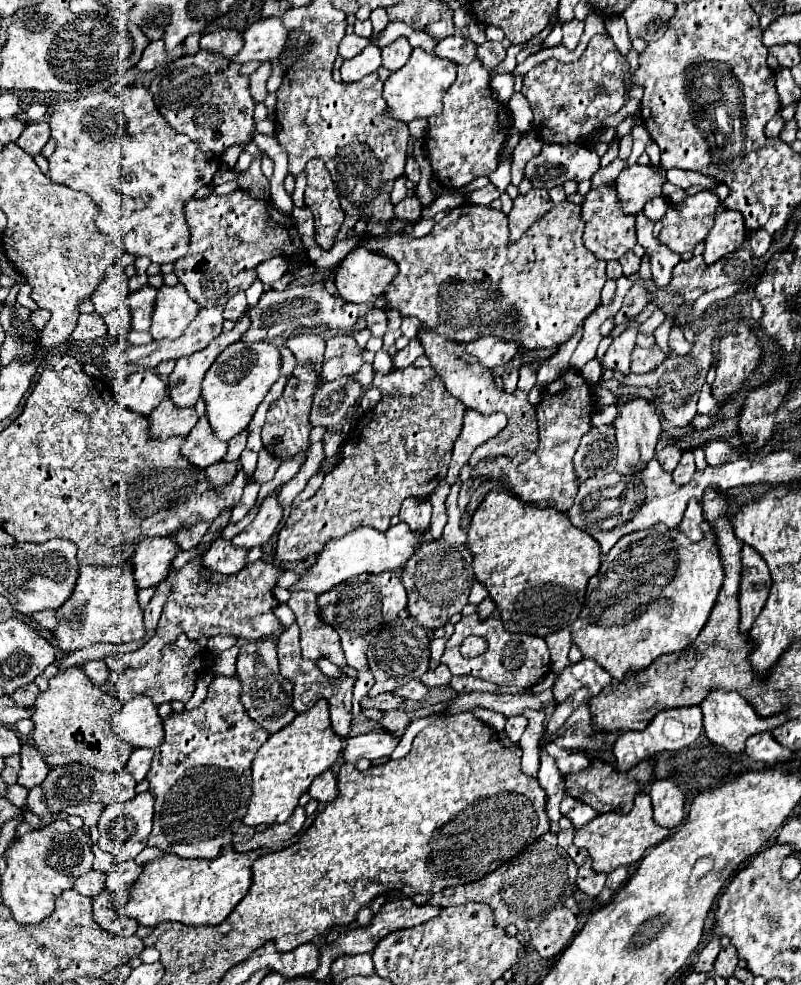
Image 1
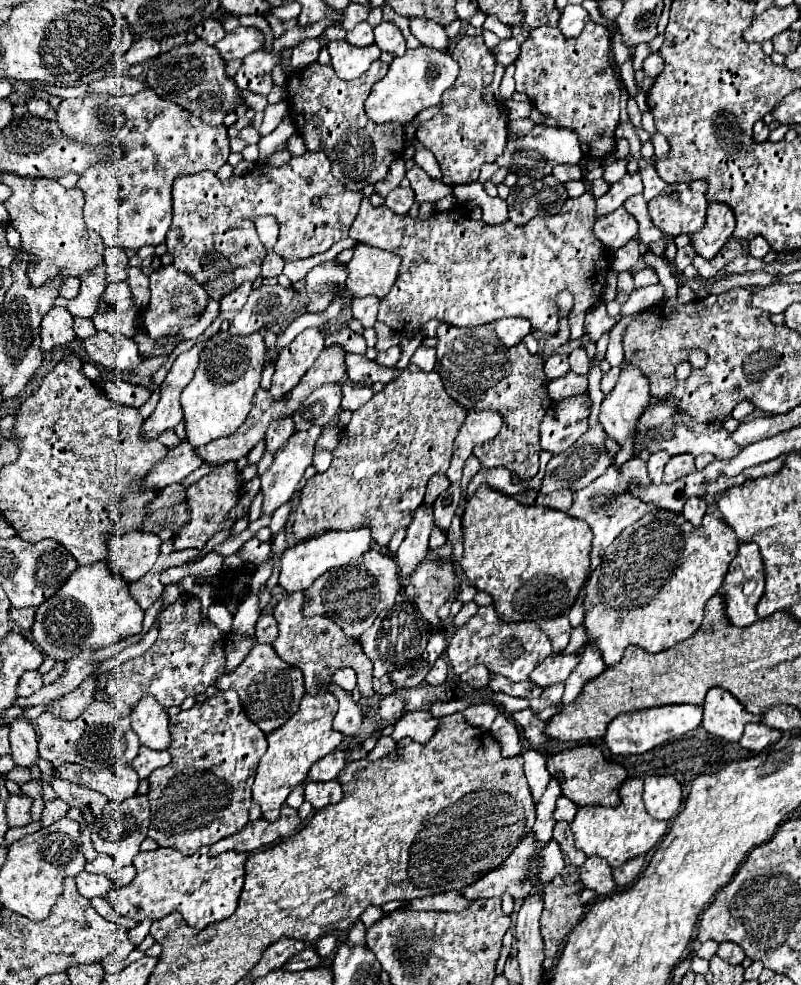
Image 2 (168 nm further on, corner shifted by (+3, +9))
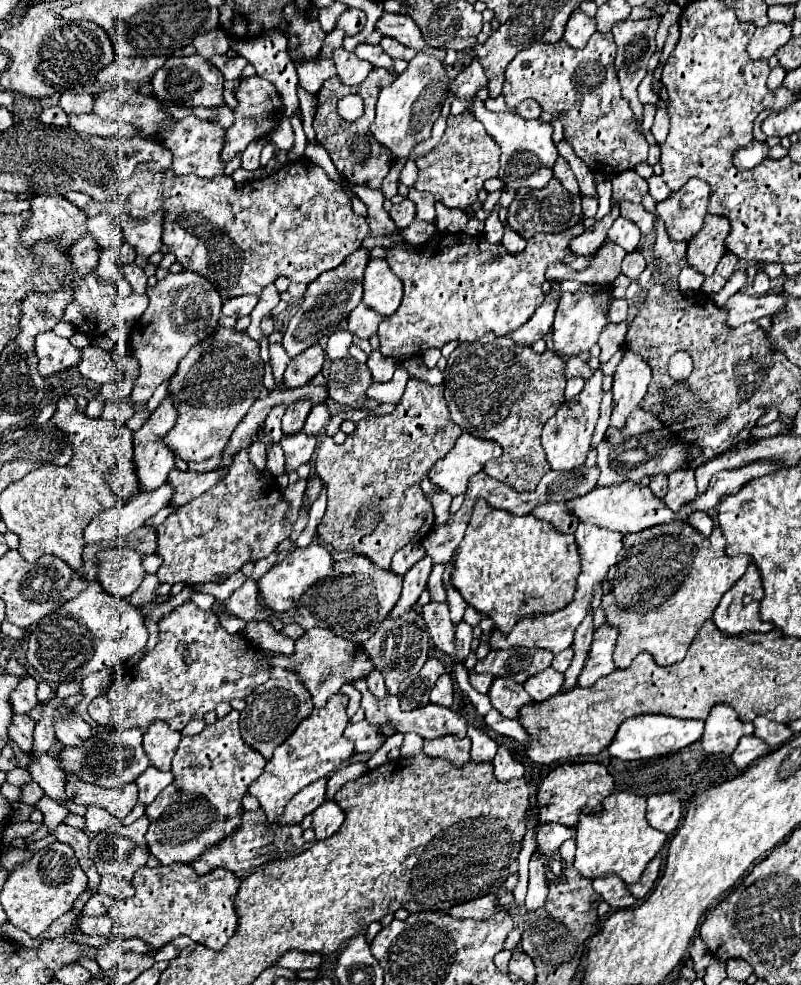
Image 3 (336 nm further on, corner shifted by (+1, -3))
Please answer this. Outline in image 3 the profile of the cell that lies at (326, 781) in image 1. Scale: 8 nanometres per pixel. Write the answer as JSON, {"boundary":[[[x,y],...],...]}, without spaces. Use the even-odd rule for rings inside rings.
{"boundary":[[[326,800],[312,812],[312,828],[316,832],[316,838],[320,840],[332,836],[332,832],[336,832],[342,822],[344,822],[344,812],[334,800]]]}

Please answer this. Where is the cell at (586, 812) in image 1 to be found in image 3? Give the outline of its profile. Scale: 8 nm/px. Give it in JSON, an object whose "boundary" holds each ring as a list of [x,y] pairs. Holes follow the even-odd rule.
{"boundary":[[[542,824],[540,826],[540,832],[536,836],[536,842],[538,842],[538,850],[542,854],[550,854],[554,850],[558,850],[558,846],[568,840],[568,838],[574,838],[576,836],[576,828],[568,828],[564,824]]]}

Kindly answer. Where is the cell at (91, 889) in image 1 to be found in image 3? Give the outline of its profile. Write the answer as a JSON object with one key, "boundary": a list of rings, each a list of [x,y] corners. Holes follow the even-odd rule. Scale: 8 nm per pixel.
{"boundary":[[[96,892],[96,894],[84,904],[82,914],[84,914],[84,916],[100,916],[100,914],[106,914],[108,908],[112,906],[112,902],[114,902],[114,900],[112,900],[110,896]]]}

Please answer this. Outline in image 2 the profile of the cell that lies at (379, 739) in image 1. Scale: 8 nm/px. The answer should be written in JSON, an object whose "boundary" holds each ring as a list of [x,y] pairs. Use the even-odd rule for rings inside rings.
{"boundary":[[[334,750],[326,756],[322,756],[314,766],[310,768],[310,774],[306,776],[306,782],[328,782],[338,776],[338,772],[344,768],[346,762],[346,750]]]}

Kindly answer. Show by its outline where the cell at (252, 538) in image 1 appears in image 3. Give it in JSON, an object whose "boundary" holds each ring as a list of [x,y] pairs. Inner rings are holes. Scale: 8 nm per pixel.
{"boundary":[[[292,434],[292,436],[282,436],[280,446],[284,450],[286,458],[286,474],[296,472],[302,464],[308,464],[314,456],[316,450],[316,438],[304,436],[304,434]]]}

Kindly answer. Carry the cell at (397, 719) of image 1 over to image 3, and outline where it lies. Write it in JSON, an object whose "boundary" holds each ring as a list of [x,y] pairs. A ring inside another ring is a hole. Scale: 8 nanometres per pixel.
{"boundary":[[[444,734],[434,740],[424,740],[424,754],[428,756],[440,756],[450,762],[456,762],[462,766],[464,762],[470,760],[470,738],[458,738],[454,734]]]}

